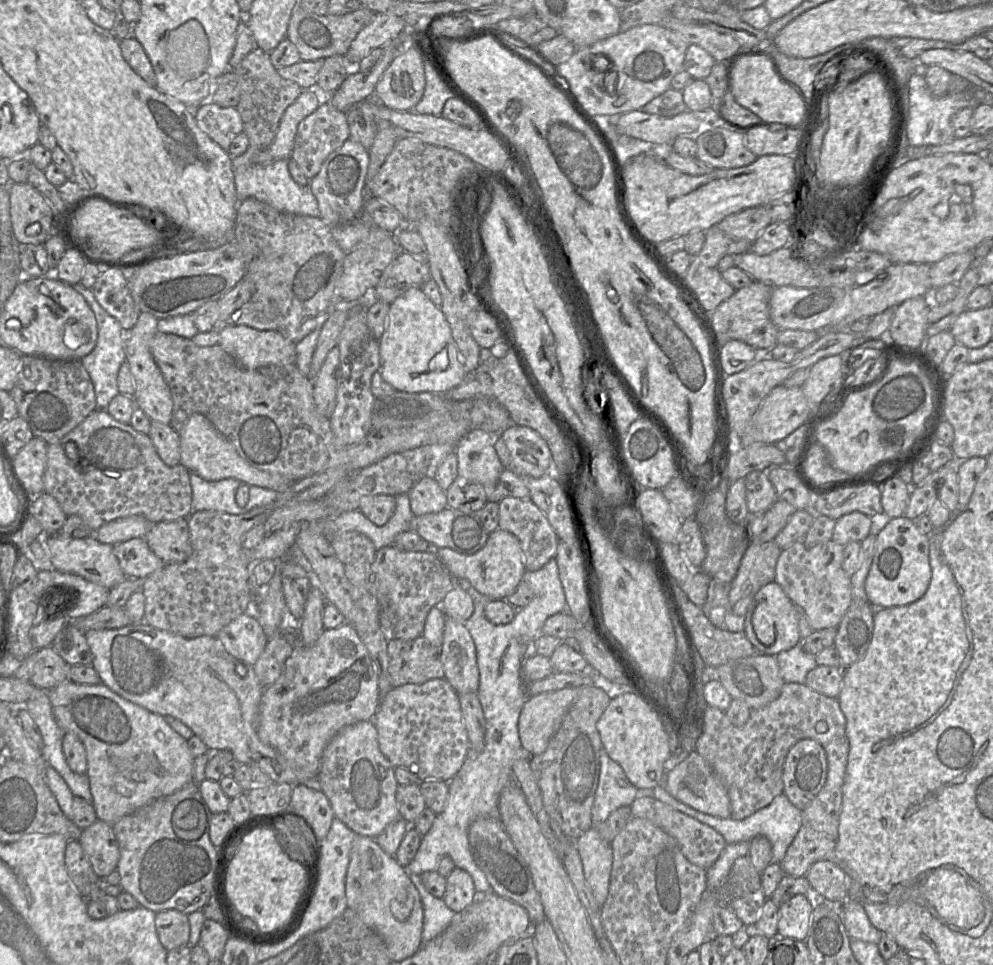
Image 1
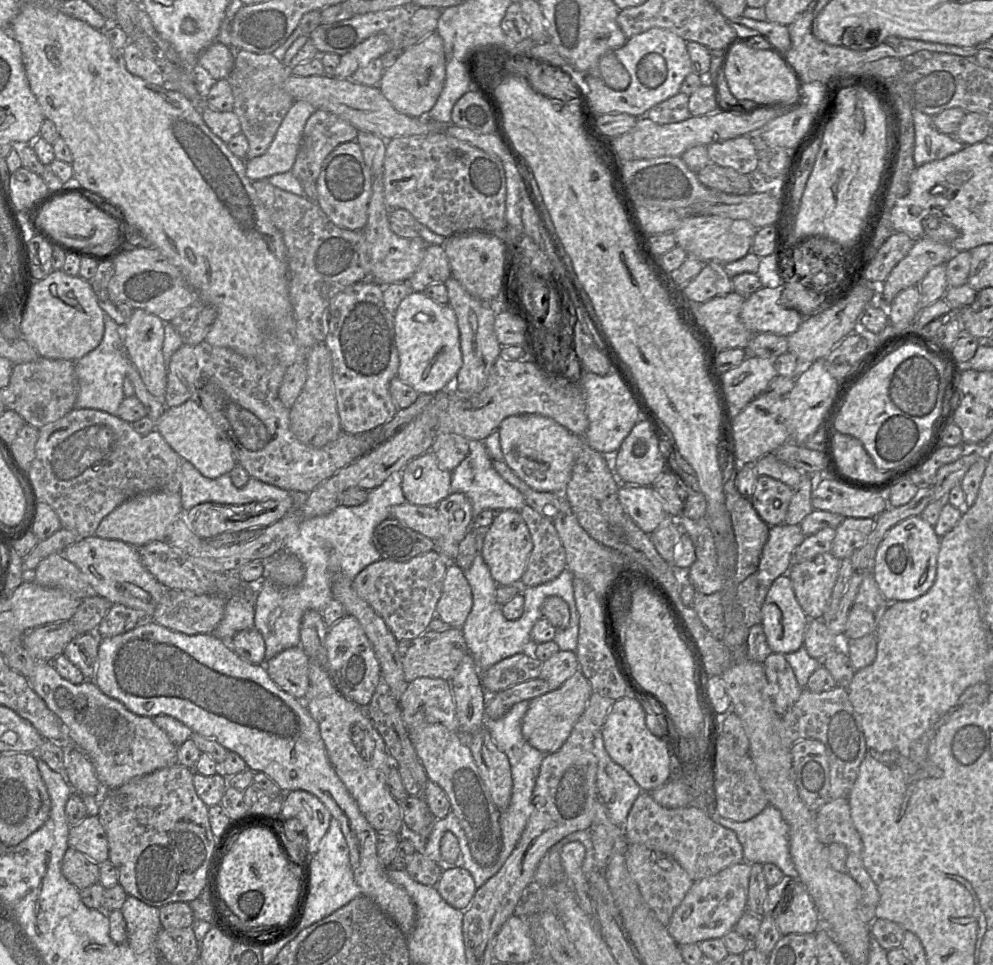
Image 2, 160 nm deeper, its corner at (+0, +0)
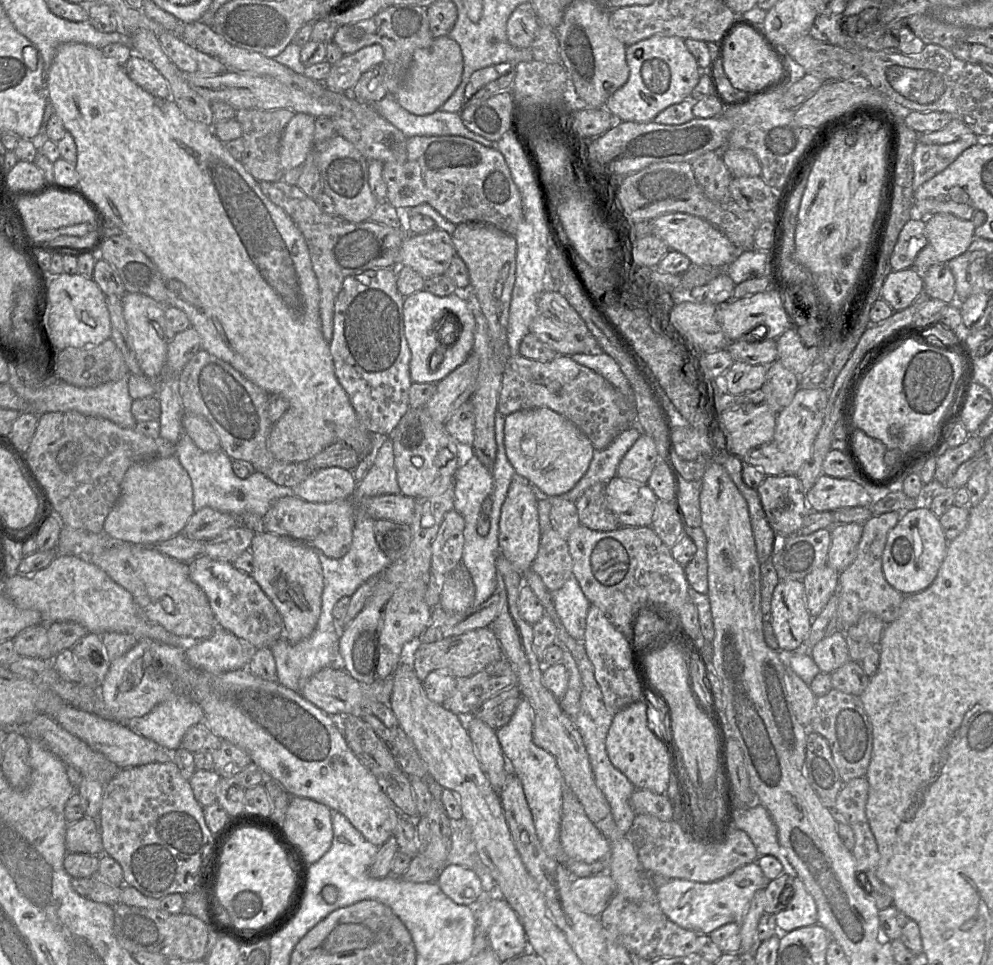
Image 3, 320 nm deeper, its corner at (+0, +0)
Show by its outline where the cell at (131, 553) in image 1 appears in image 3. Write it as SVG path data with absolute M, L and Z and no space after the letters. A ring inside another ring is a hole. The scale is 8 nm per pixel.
M198 556L188 562L188 569L191 580L205 593L218 627L248 641L257 649L270 648L283 637L283 621L278 610L251 575L239 571L231 562L213 560L207 556Z

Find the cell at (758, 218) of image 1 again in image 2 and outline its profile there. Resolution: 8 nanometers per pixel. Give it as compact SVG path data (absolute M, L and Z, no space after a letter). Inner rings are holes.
M692 216L684 218L673 230L676 246L681 247L688 256L695 256L703 263L717 261L729 263L743 258L751 251L757 229L743 219L721 216Z

